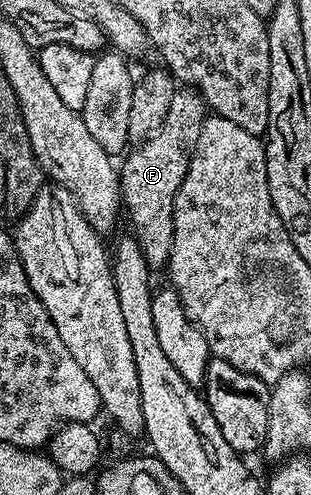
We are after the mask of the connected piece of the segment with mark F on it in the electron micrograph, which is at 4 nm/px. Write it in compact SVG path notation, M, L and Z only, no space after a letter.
M189 86L179 87L168 106L168 114L164 114L164 122L160 122L157 130L133 149L134 153L131 151L121 161L124 212L130 215L130 224L134 227L132 235L151 270L165 269L169 265L174 237L174 199L207 115L202 95Z

